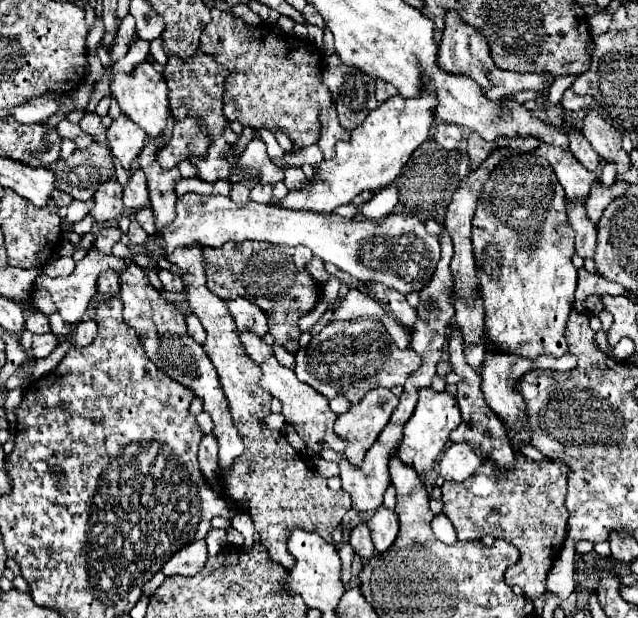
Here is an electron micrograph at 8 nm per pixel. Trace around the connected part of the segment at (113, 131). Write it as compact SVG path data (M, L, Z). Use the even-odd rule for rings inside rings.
M125 115L115 119L113 125L107 129L107 147L115 153L115 157L121 161L125 171L129 171L133 161L139 157L145 139L147 133Z

